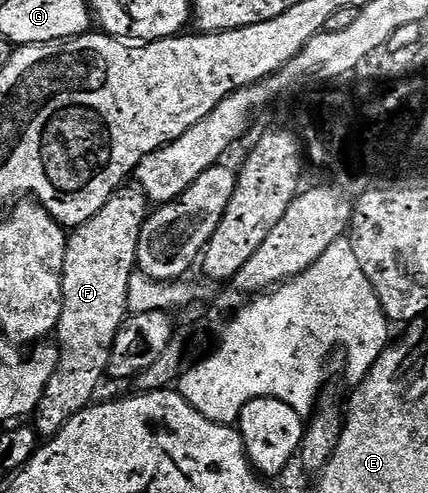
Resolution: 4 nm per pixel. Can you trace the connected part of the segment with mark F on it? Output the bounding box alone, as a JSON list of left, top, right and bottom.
[33,189,149,439]

